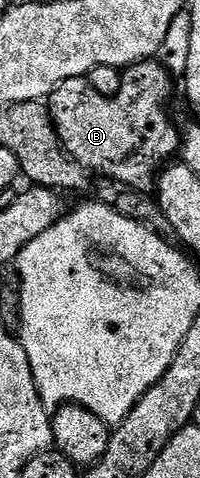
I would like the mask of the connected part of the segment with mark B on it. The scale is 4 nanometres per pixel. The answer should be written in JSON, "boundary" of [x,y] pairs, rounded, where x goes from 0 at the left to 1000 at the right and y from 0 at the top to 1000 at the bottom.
{"boundary":[[[720,126],[615,146],[600,186],[560,203],[490,192],[435,161],[375,161],[310,172],[230,218],[345,328],[465,366],[755,406],[780,372],[900,318],[910,270],[840,238],[860,169],[865,155],[795,126]]]}

